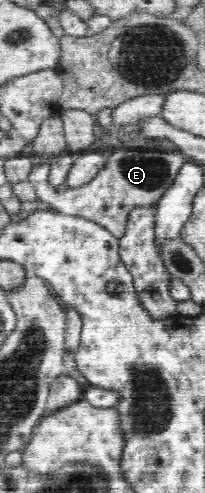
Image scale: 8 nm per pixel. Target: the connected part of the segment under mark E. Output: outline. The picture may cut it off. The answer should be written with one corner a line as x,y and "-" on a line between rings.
117,145
105,167
98,171
85,185
57,191
49,182
49,161
41,161
31,169
28,180
36,189
38,199
49,203
53,210
69,216
89,218
105,226
115,237
123,237
129,213
138,208
155,208
171,187
181,166
188,158
182,153
163,153
160,150
139,149
139,145

